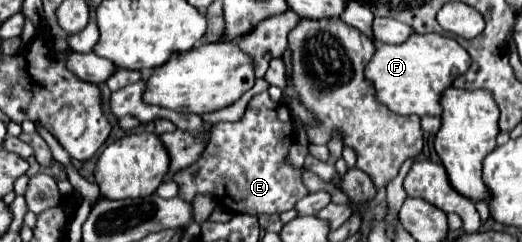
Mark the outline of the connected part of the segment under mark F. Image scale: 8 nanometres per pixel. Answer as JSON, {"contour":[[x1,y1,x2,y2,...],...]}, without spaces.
{"contour":[[412,34,402,44,378,44,376,54,366,66,366,78,374,82,380,102,400,116,440,116,442,92,452,82,466,74,472,64,468,52,454,40,440,34]]}

